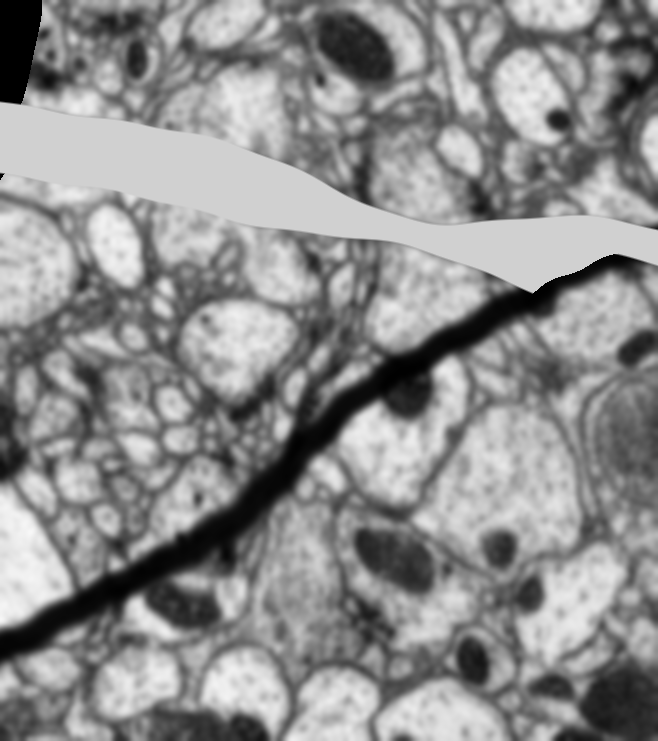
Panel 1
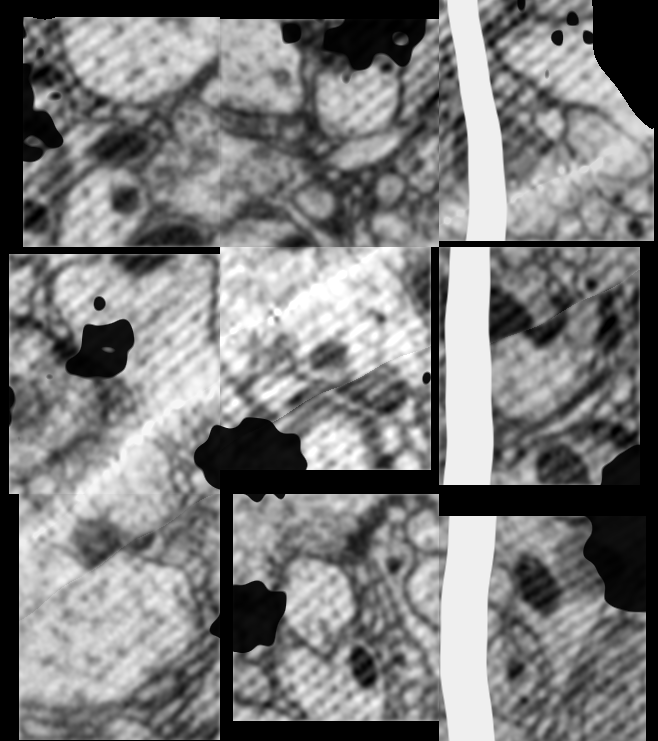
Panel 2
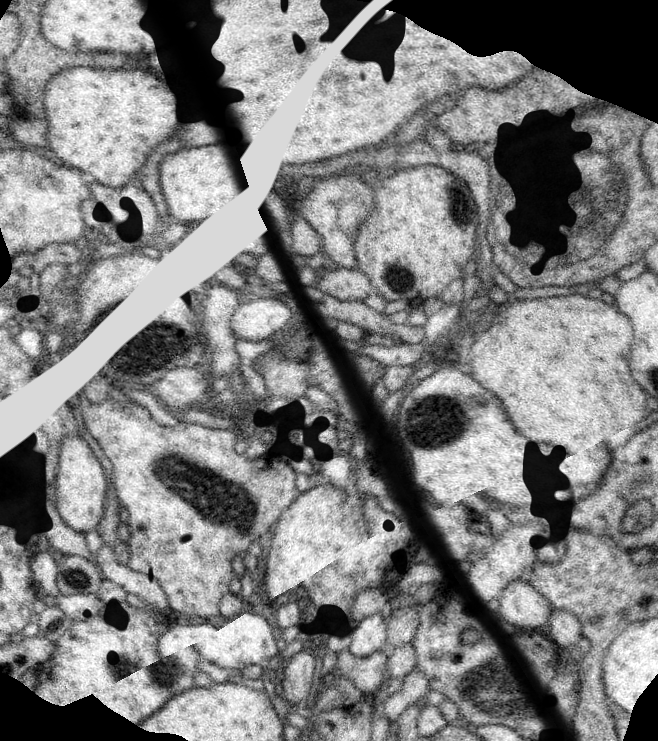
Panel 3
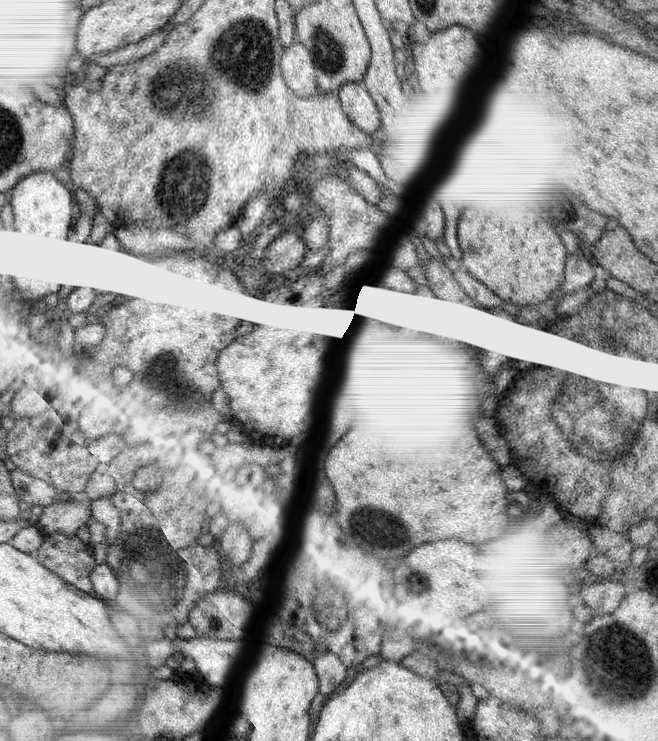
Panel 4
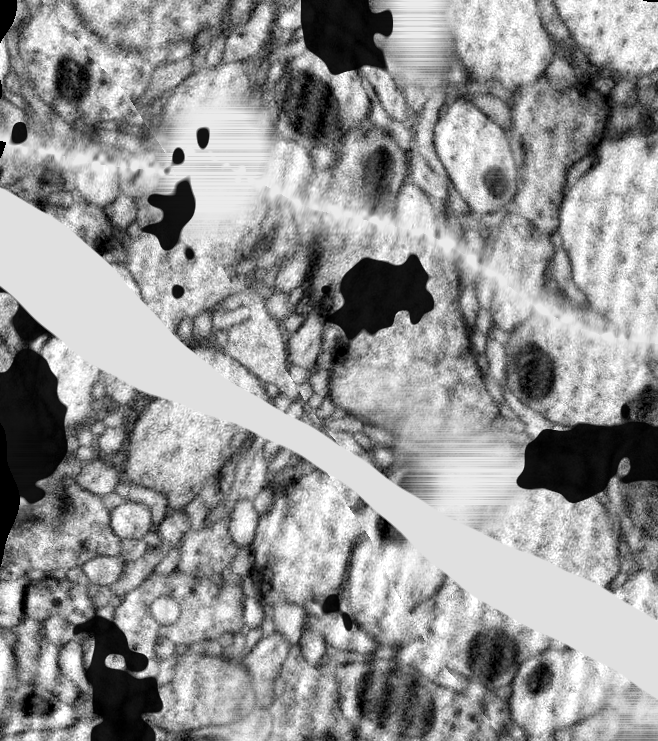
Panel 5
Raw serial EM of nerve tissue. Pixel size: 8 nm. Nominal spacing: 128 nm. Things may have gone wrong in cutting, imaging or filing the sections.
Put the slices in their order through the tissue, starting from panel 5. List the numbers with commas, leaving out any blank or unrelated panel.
5, 1, 3, 4, 2

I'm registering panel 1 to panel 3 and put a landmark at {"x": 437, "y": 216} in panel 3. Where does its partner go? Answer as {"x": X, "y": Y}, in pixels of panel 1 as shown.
{"x": 617, "y": 329}

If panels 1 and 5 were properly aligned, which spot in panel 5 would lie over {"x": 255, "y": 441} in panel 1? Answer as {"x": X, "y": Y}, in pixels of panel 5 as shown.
{"x": 210, "y": 541}

